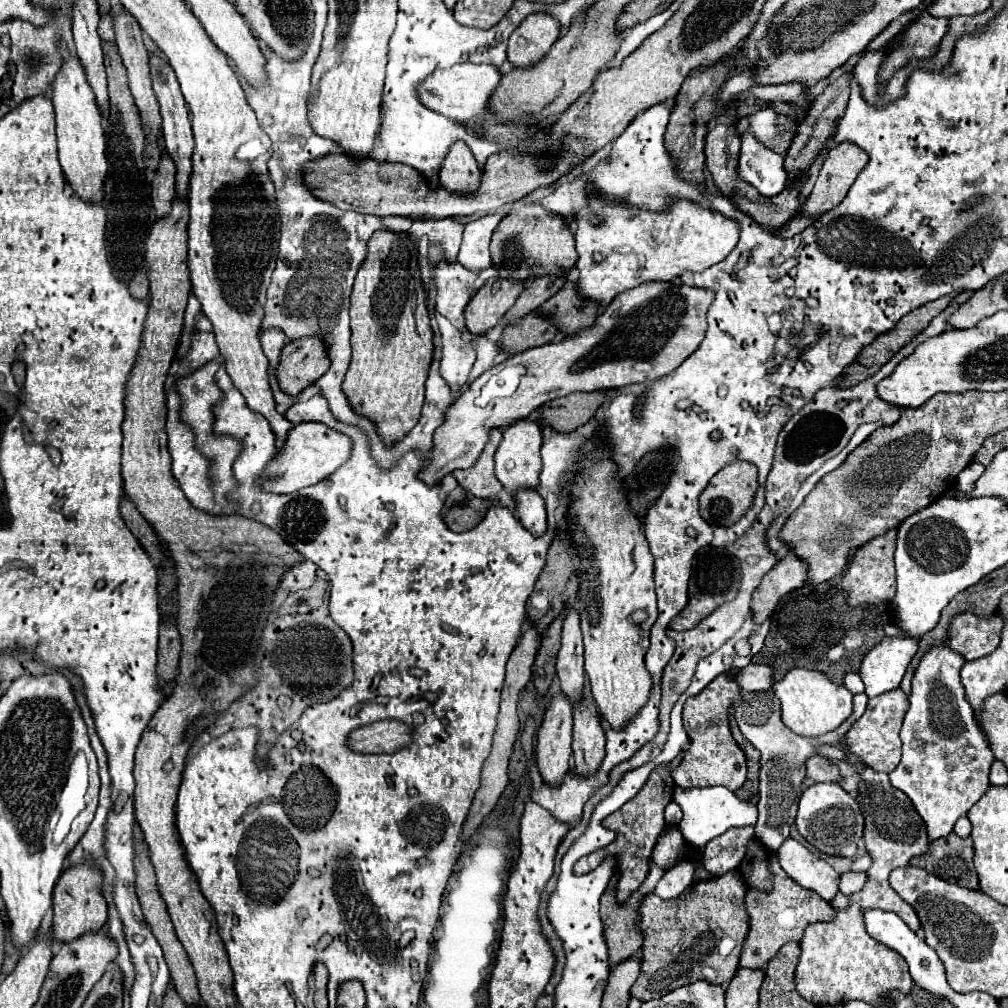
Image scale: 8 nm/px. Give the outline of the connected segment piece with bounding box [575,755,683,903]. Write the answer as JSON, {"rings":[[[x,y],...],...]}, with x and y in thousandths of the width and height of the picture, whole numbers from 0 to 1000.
{"rings":[[[674,749],[672,753],[668,753],[664,759],[654,759],[646,769],[644,769],[644,773],[642,773],[642,777],[638,779],[638,783],[626,793],[626,795],[622,795],[614,805],[610,805],[608,809],[604,809],[602,813],[600,813],[600,820],[602,822],[608,822],[608,824],[612,824],[612,832],[604,838],[604,840],[600,840],[600,842],[596,842],[596,844],[592,844],[592,846],[586,846],[586,848],[582,848],[582,850],[578,850],[576,854],[572,854],[570,856],[570,866],[584,866],[584,864],[588,864],[594,856],[596,856],[596,852],[600,850],[600,848],[610,848],[612,850],[612,862],[614,862],[614,866],[616,866],[616,872],[614,872],[614,876],[612,876],[612,892],[618,896],[638,874],[640,874],[640,870],[642,870],[642,864],[644,864],[644,852],[646,852],[646,846],[648,846],[648,840],[650,840],[650,836],[652,836],[652,830],[654,830],[654,826],[658,824],[658,820],[660,820],[660,801],[662,801],[662,797],[666,797],[666,793],[668,793],[668,771],[666,771],[666,767],[672,763],[672,759],[676,757],[676,753],[678,753],[678,749]]]}

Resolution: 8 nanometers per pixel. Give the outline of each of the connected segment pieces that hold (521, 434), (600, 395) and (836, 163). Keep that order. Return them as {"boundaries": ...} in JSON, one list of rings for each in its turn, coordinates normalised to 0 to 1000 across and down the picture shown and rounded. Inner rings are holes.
{"boundaries":[[[[515,416],[499,426],[499,438],[491,449],[491,469],[493,475],[499,479],[499,483],[505,487],[505,491],[509,491],[513,483],[533,483],[537,465],[537,453],[535,453],[537,439],[539,439],[537,422],[533,418]]],[[[602,388],[566,390],[541,400],[539,404],[535,404],[535,408],[539,416],[547,422],[547,426],[566,430],[590,414],[592,406],[600,400],[600,392]]],[[[836,140],[836,142],[828,144],[828,146],[822,150],[822,154],[820,154],[820,158],[818,158],[818,162],[816,162],[816,166],[814,166],[814,170],[813,170],[813,176],[811,176],[811,180],[809,180],[807,191],[803,193],[803,197],[799,199],[799,203],[793,207],[791,215],[787,215],[777,227],[773,227],[773,233],[775,233],[775,235],[787,235],[787,233],[795,231],[799,225],[803,225],[809,217],[813,217],[818,209],[830,205],[830,203],[838,197],[842,186],[846,184],[846,180],[848,180],[848,176],[852,174],[852,170],[860,164],[860,160],[862,160],[862,154],[860,154],[854,146],[850,146],[848,142]]]]}

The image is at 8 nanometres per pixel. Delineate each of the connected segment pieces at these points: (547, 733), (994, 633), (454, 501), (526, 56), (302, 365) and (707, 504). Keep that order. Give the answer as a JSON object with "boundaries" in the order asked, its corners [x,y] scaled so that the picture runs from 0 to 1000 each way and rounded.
{"boundaries":[[[[561,689],[547,691],[533,725],[533,761],[545,781],[555,781],[566,765],[568,701]]],[[[953,608],[943,616],[941,642],[955,650],[959,656],[971,654],[989,644],[993,634],[993,622],[995,614],[991,610],[973,614],[963,608]]],[[[453,483],[443,491],[438,511],[447,527],[463,527],[469,525],[481,513],[483,505],[485,505],[483,495],[475,495],[461,487],[459,483]]],[[[527,13],[519,23],[507,33],[503,59],[511,66],[523,66],[529,59],[537,59],[541,51],[555,39],[555,21],[547,13]]],[[[314,332],[299,334],[283,342],[279,360],[275,364],[275,374],[283,390],[297,392],[303,384],[326,368],[326,364],[328,356],[322,336]]],[[[731,457],[725,461],[719,461],[699,483],[699,487],[693,493],[695,499],[695,513],[705,519],[705,521],[713,521],[713,523],[723,523],[729,521],[745,503],[747,493],[753,485],[751,479],[751,463],[739,457]]]]}

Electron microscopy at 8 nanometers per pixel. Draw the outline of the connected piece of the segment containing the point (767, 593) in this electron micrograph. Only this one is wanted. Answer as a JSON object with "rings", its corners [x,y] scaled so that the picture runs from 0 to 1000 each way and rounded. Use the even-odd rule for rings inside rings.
{"rings":[[[783,547],[771,559],[771,563],[767,563],[759,570],[755,580],[747,588],[747,596],[745,596],[747,614],[757,618],[767,608],[773,594],[779,588],[795,582],[799,578],[799,572],[803,572],[803,559],[799,555],[793,555],[791,549]]]}

